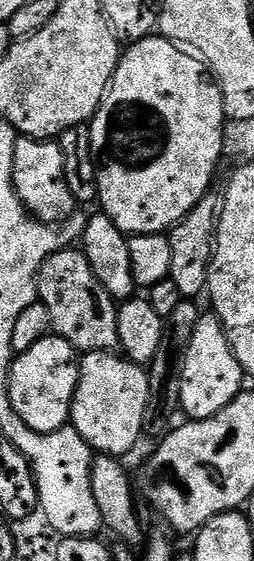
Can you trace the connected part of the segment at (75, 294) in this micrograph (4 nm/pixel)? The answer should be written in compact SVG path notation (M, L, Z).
M82 251L71 260L52 260L51 257L41 266L39 277L43 286L39 289L38 303L51 304L51 326L54 335L68 340L80 353L84 352L115 352L119 348L117 332L107 332L111 328L111 320L117 321L117 313L111 316L111 310L117 306L111 299L105 286L97 282L89 262Z

